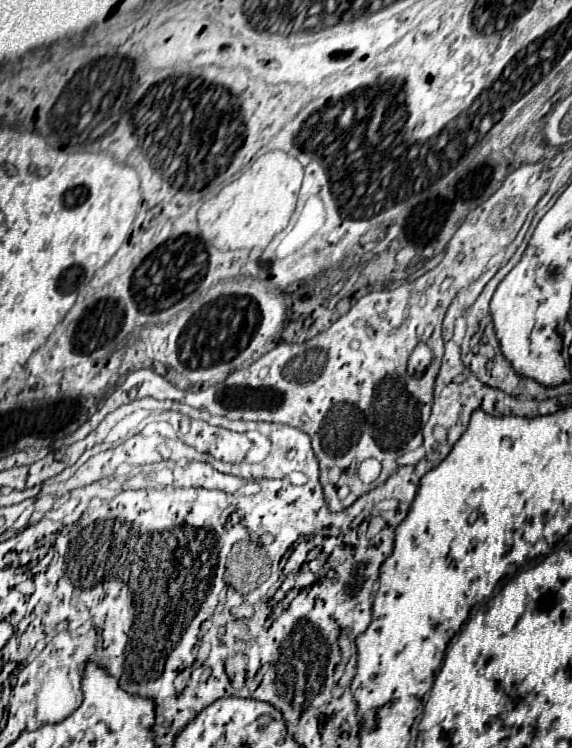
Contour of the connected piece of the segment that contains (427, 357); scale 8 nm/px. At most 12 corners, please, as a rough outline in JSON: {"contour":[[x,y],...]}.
{"contour":[[418,344],[410,354],[408,374],[422,376],[432,360],[432,350]]}

